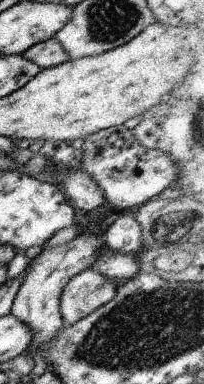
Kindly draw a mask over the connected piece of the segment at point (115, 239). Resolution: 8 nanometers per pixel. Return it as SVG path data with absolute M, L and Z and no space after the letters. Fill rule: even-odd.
M119 212L118 218L104 233L103 245L107 251L140 255L142 252L140 228L130 212Z

